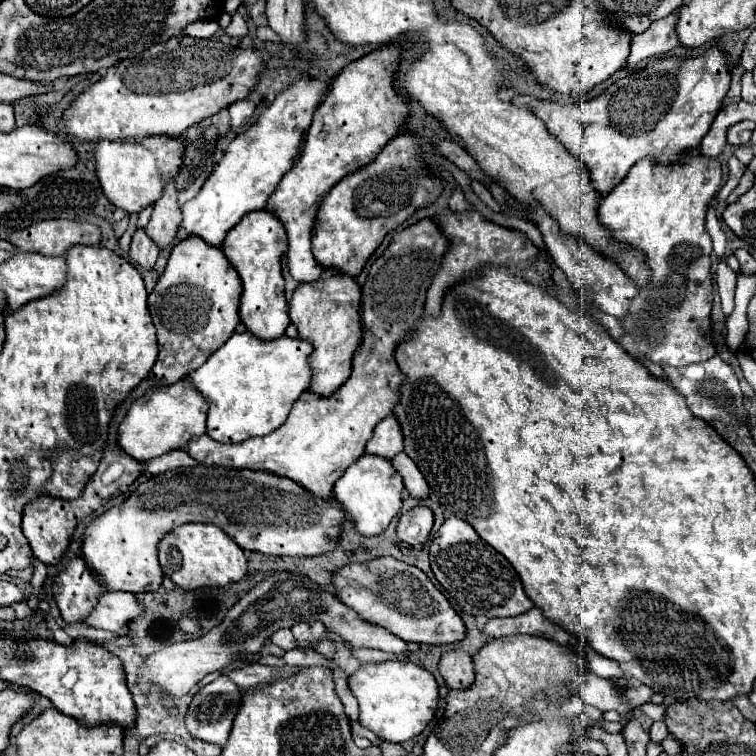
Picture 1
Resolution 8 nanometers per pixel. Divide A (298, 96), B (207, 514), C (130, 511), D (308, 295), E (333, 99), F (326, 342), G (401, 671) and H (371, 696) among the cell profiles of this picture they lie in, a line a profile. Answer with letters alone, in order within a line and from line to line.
A
B C
D F
E
G H

